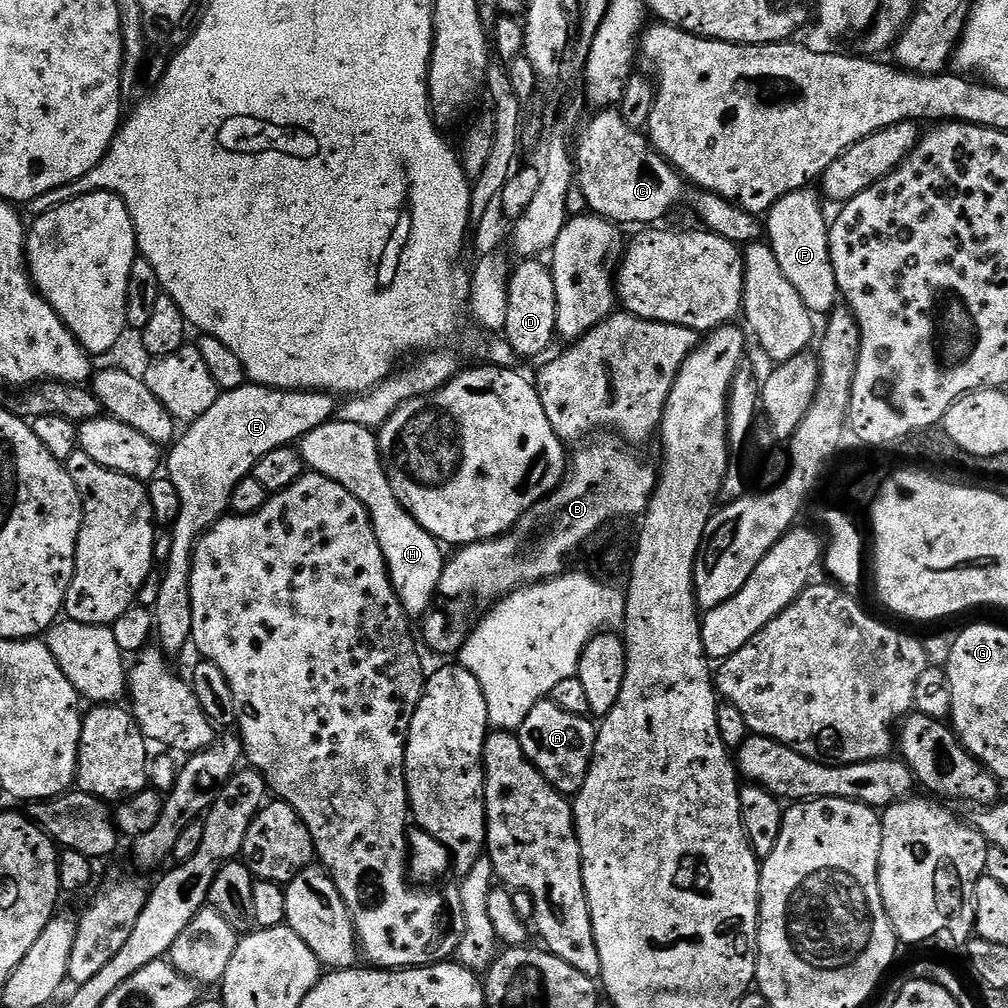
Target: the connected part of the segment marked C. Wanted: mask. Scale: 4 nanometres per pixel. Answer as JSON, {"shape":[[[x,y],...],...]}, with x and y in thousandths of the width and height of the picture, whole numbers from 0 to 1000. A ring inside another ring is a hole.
{"shape":[[[595,109],[577,129],[569,147],[571,183],[586,211],[612,224],[647,224],[679,198],[681,180],[650,147],[642,134],[626,128],[611,109]]]}

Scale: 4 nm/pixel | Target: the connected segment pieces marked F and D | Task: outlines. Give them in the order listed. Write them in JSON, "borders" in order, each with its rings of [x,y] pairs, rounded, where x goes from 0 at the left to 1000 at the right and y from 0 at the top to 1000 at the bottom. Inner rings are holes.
{"borders":[[[[804,185],[778,193],[762,208],[758,230],[776,270],[780,276],[783,276],[788,288],[792,289],[796,300],[807,310],[807,313],[819,313],[830,305],[833,293],[822,250],[823,222],[813,198],[815,199],[814,191]]],[[[524,256],[516,263],[507,267],[504,276],[504,303],[502,304],[502,323],[498,333],[506,344],[509,345],[513,354],[536,353],[544,344],[548,337],[553,336],[552,331],[552,289],[550,288],[550,276],[548,267],[543,261],[535,262],[537,259],[532,256]]]]}

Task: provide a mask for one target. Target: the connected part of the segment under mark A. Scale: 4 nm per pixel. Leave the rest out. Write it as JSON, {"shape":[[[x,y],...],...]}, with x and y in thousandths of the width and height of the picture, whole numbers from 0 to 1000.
{"shape":[[[548,693],[536,694],[514,723],[522,752],[561,792],[570,791],[583,770],[591,739],[592,719],[583,710],[562,708]]]}

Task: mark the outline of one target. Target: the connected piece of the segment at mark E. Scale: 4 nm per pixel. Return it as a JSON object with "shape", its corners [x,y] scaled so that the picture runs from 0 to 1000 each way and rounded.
{"shape":[[[243,379],[236,387],[219,389],[218,393],[191,421],[186,422],[178,430],[177,436],[166,445],[165,468],[171,475],[171,484],[179,495],[179,505],[175,508],[175,517],[169,521],[173,539],[169,542],[169,554],[161,558],[163,568],[159,571],[159,580],[155,583],[155,603],[153,602],[153,631],[157,642],[164,649],[179,647],[190,637],[192,625],[192,601],[188,601],[188,565],[190,564],[190,548],[203,528],[215,520],[227,507],[226,499],[232,490],[232,482],[240,474],[250,471],[251,462],[268,446],[285,444],[301,437],[308,427],[325,420],[335,409],[335,397],[324,389],[289,389],[279,385],[265,385],[259,381]]]}

